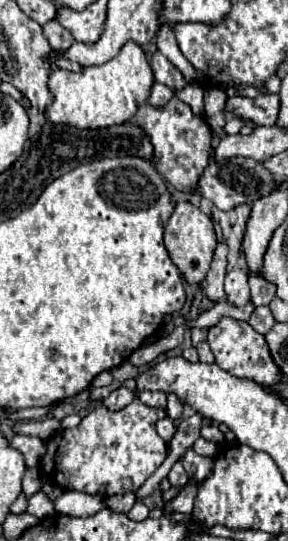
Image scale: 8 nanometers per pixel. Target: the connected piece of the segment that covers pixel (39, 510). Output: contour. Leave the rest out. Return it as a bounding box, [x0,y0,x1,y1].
[27,492,55,518]

